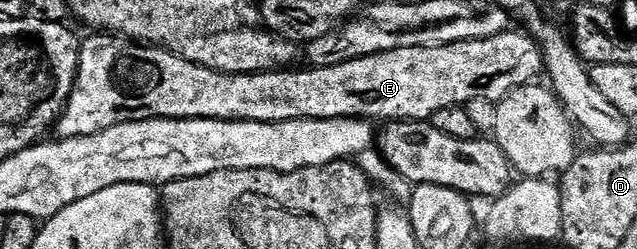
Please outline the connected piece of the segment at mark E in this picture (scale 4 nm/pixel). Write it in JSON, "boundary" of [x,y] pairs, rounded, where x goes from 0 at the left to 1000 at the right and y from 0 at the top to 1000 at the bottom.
{"boundary":[[[165,124],[149,129],[141,141],[137,165],[130,161],[122,217],[122,309],[116,325],[116,361],[110,386],[110,406],[104,422],[102,446],[91,474],[88,534],[93,554],[105,550],[137,550],[146,534],[163,526],[177,502],[187,502],[196,486],[235,486],[242,470],[262,470],[287,486],[289,478],[308,478],[309,470],[325,470],[341,486],[457,486],[473,470],[488,470],[491,486],[516,486],[521,470],[542,470],[545,478],[582,478],[581,470],[606,470],[604,478],[630,478],[634,486],[667,486],[680,474],[680,462],[691,430],[710,430],[711,422],[730,426],[732,406],[750,406],[755,390],[765,390],[769,414],[780,410],[794,386],[802,357],[815,341],[830,341],[840,321],[838,309],[852,289],[851,213],[837,149],[824,129],[807,133],[796,124],[768,149],[766,157],[747,157],[746,165],[710,165],[702,181],[689,173],[667,173],[669,181],[631,181],[626,197],[620,189],[600,189],[593,209],[581,213],[576,229],[551,229],[548,237],[531,237],[523,253],[505,253],[501,277],[468,277],[463,293],[455,285],[425,285],[421,293],[347,293],[338,277],[328,277],[319,261],[301,253],[287,229],[278,229],[275,213],[264,197],[256,197],[253,181],[231,181],[221,165],[209,165],[206,149],[181,141]]]}

